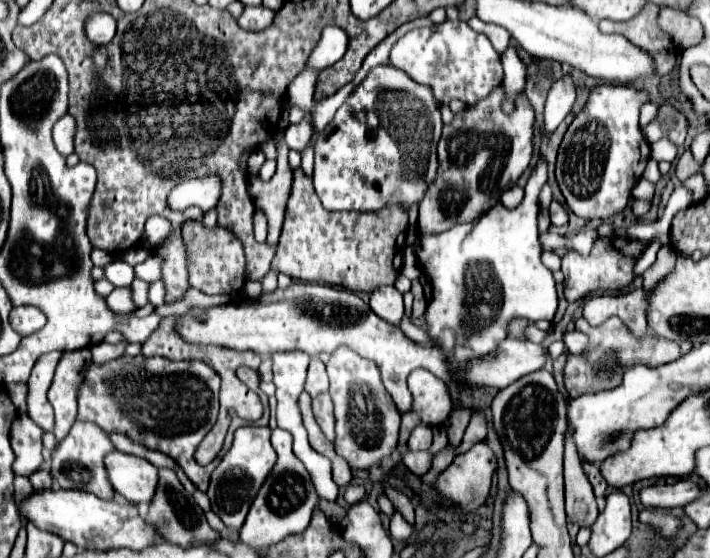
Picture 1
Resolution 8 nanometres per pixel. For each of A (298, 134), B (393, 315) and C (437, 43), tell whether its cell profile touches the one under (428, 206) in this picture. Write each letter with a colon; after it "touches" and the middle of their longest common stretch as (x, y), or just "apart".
A: apart
B: apart
C: touches (486, 96)

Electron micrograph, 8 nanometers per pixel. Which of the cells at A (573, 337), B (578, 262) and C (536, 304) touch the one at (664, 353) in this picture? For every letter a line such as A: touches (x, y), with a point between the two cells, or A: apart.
A: touches (587, 343)
B: apart
C: apart

